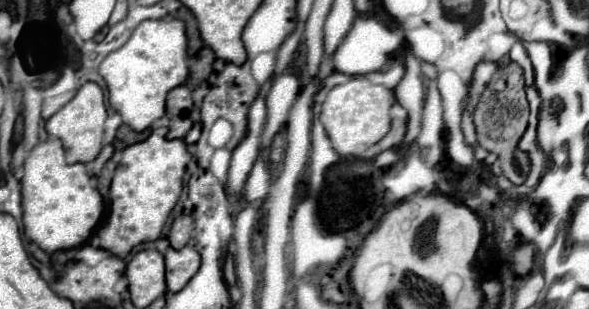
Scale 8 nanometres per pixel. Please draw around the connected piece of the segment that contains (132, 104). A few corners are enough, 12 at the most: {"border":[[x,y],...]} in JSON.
{"border":[[177,18],[143,20],[99,66],[127,126],[165,116],[185,84],[187,36]]}

